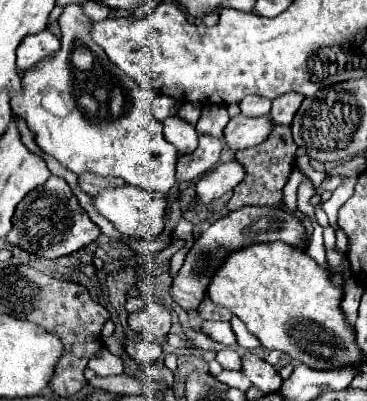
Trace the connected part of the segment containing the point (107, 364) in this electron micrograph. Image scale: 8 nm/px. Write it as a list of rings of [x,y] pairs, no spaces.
[[[104,348],[104,352],[100,352],[100,356],[92,358],[88,362],[88,366],[98,374],[98,376],[116,376],[116,374],[122,374],[124,368],[122,368],[122,360],[114,354],[108,352],[108,348]]]

